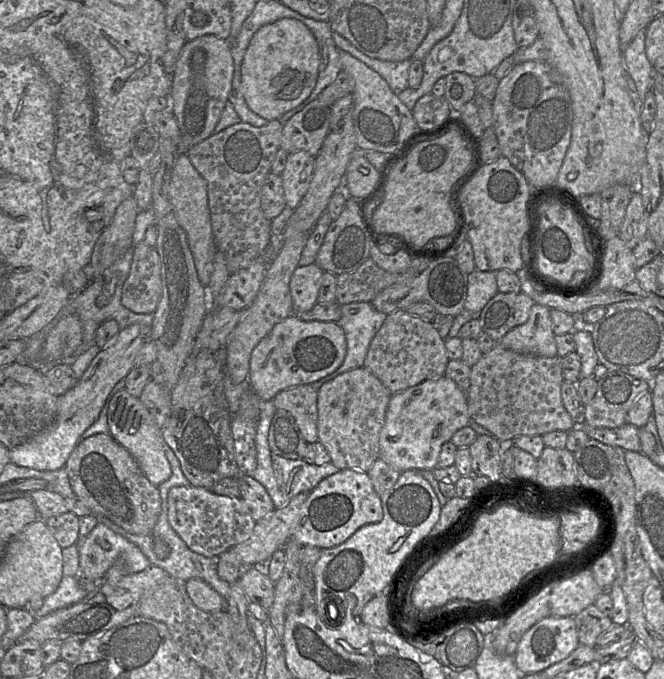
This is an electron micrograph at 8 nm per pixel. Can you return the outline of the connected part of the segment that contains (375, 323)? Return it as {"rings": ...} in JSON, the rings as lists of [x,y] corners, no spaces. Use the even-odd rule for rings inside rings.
{"rings":[[[356,302],[341,306],[338,325],[346,338],[347,350],[343,363],[333,373],[311,383],[314,389],[347,371],[364,367],[370,344],[386,320],[387,314],[377,311],[371,302]]]}

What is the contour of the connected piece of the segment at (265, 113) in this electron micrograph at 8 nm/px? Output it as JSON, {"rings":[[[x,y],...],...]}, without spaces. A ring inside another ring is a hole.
{"rings":[[[282,18],[262,26],[253,35],[241,65],[240,92],[260,117],[278,120],[312,93],[319,72],[319,47],[311,30],[300,20]]]}

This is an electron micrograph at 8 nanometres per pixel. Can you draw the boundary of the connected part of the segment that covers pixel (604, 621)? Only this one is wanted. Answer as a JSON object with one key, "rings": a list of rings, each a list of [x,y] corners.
{"rings":[[[594,604],[589,605],[574,617],[579,643],[596,647],[597,638],[609,630],[614,622]]]}

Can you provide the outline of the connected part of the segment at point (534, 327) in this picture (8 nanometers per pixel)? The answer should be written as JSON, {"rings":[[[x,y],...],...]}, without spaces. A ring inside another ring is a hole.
{"rings":[[[535,303],[528,320],[507,332],[497,343],[514,352],[542,357],[557,355],[550,308]]]}

